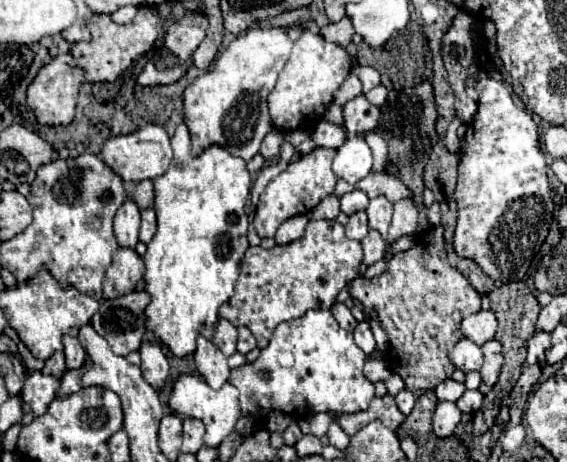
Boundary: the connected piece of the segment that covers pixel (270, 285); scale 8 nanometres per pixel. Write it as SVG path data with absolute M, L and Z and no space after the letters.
M310 220L306 226L304 238L286 244L286 246L274 246L270 250L264 250L260 246L248 248L240 266L240 276L236 280L234 296L220 306L220 318L232 322L234 326L246 326L258 340L258 348L266 348L270 342L270 336L274 328L280 322L300 318L310 308L330 310L340 294L340 290L348 284L348 280L356 278L362 264L362 246L358 240L350 240L344 234L344 226L336 220Z

